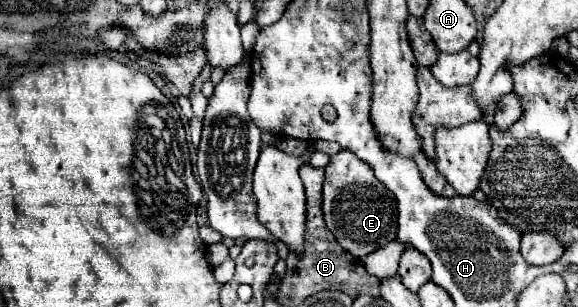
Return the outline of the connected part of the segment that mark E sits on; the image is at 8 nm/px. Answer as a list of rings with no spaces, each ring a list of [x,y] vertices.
[[[340,150],[338,154],[330,156],[324,174],[324,222],[346,252],[362,258],[396,240],[398,210],[394,206],[394,196],[386,190],[386,186],[382,186],[382,182],[376,180],[366,162],[362,162],[352,150]]]

